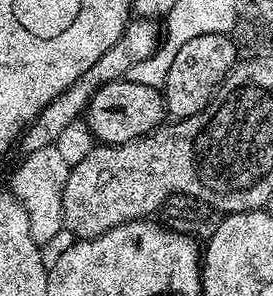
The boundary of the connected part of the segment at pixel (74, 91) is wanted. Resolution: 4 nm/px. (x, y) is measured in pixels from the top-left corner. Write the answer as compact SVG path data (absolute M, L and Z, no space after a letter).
M144 17L131 19L127 27L124 28L122 37L118 42L106 50L105 54L102 54L97 62L94 62L94 64L82 74L82 77L76 79L74 83L59 95L58 98L53 100L52 103L48 103L46 107L40 111L39 115L36 116L34 121L27 125L27 128L18 140L18 148L20 144L21 153L28 155L37 150L42 150L45 146L56 144L59 135L70 126L70 122L74 122L85 113L87 104L92 100L94 93L112 81L123 79L132 66L137 65L138 62L145 61L150 54L156 52L160 45L161 36L162 30L157 21L151 21Z

